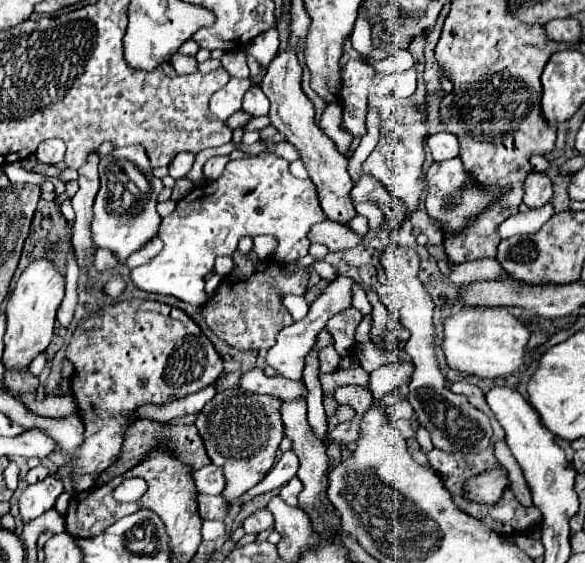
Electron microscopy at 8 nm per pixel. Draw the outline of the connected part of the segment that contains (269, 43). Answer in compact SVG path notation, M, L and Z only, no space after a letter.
M271 28L269 32L253 38L247 46L247 54L253 56L261 66L269 66L271 60L277 56L277 48L279 48L279 36L277 36L277 28Z

